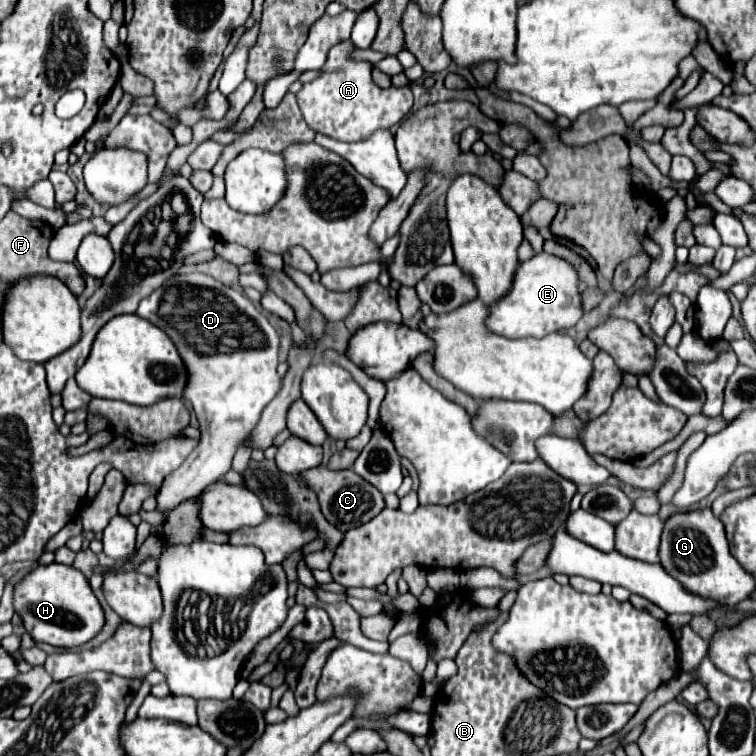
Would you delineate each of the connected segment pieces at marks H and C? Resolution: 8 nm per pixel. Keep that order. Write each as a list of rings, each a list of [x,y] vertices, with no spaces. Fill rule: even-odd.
[[[57,562],[33,568],[15,584],[13,610],[21,616],[25,630],[35,642],[47,642],[59,648],[81,646],[103,626],[103,610],[87,578],[73,566]]]
[[[317,466],[317,468],[311,468],[309,472],[303,472],[301,478],[315,490],[315,494],[319,498],[319,504],[321,504],[323,516],[331,524],[339,526],[341,532],[347,532],[351,528],[357,528],[361,524],[373,520],[385,508],[381,492],[375,486],[371,486],[367,480],[357,476],[353,470],[331,472],[325,466]]]

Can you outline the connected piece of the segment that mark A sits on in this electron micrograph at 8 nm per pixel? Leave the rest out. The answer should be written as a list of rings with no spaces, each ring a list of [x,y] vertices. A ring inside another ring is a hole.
[[[349,40],[333,46],[323,66],[323,74],[313,82],[303,84],[303,88],[297,92],[297,100],[301,100],[301,112],[307,124],[325,136],[343,142],[359,142],[369,138],[375,130],[391,128],[393,124],[401,122],[413,106],[409,86],[379,88],[371,80],[373,66],[369,62],[353,62],[347,58],[353,48],[355,46]]]

